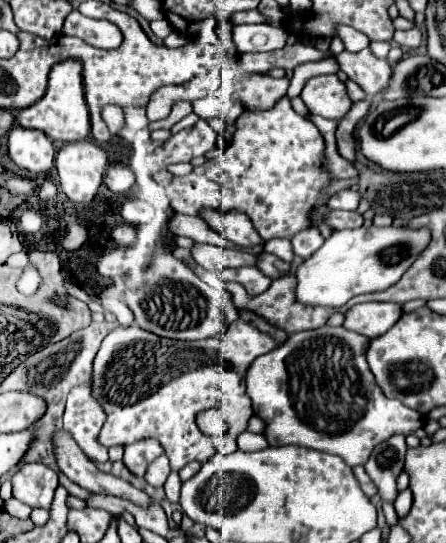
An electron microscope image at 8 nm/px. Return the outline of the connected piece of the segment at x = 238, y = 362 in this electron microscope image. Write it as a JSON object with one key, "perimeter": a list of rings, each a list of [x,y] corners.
{"perimeter":[[[236,319],[222,335],[204,339],[204,341],[164,339],[164,337],[156,337],[154,333],[148,333],[136,325],[114,329],[102,341],[102,347],[94,359],[92,391],[108,415],[108,419],[100,431],[100,437],[98,437],[100,443],[102,445],[126,445],[128,441],[134,443],[134,441],[140,441],[146,437],[154,437],[162,443],[162,447],[170,459],[172,471],[180,471],[190,461],[204,463],[212,455],[224,453],[226,433],[218,435],[218,437],[204,435],[196,425],[196,413],[212,409],[212,407],[220,407],[232,439],[236,439],[238,433],[246,431],[248,421],[254,415],[250,397],[246,395],[246,385],[244,385],[246,369],[250,367],[250,363],[256,357],[274,351],[278,345],[280,343],[274,341],[274,337],[254,329],[250,323],[246,323],[242,319]]]}

